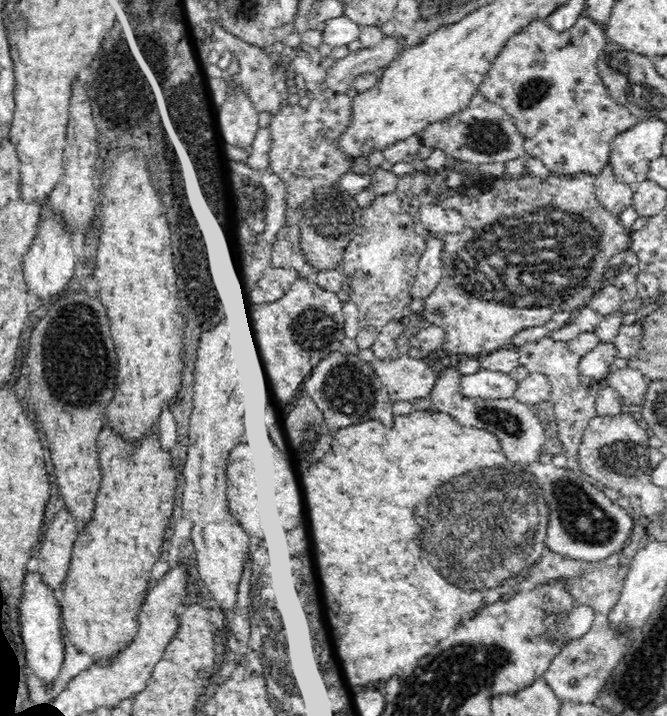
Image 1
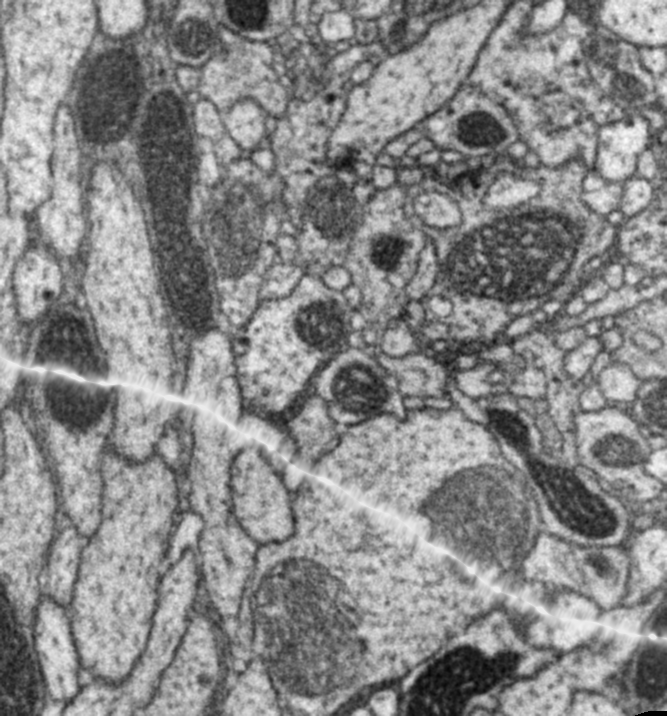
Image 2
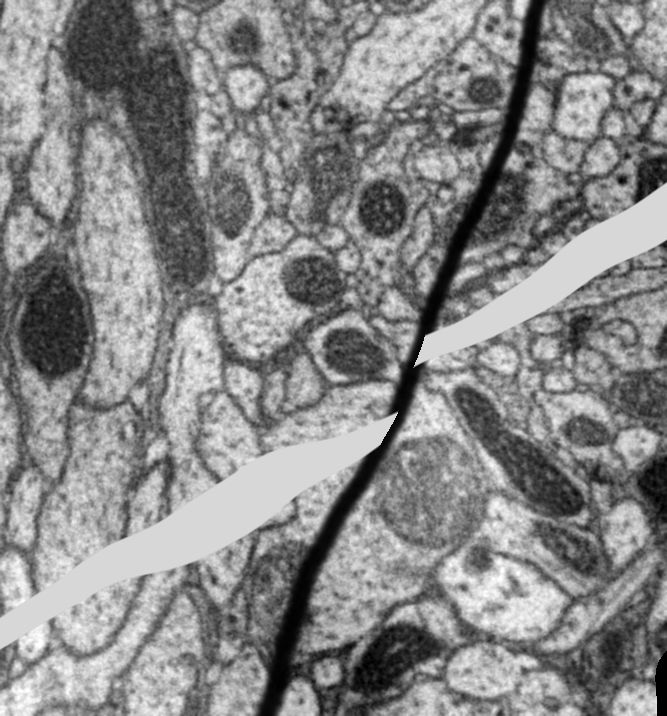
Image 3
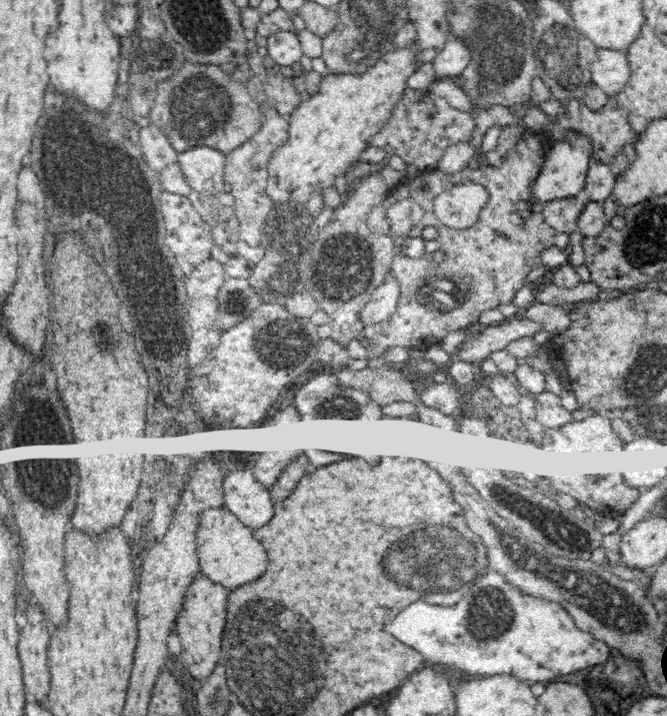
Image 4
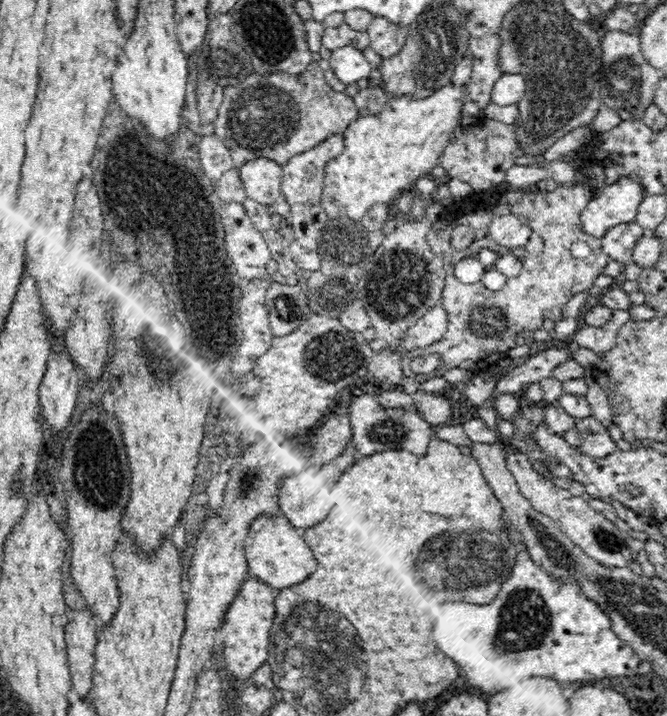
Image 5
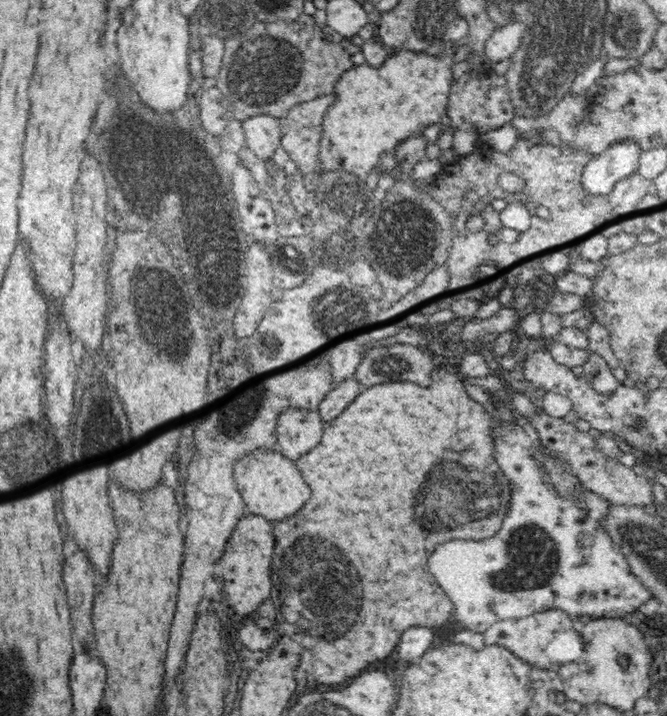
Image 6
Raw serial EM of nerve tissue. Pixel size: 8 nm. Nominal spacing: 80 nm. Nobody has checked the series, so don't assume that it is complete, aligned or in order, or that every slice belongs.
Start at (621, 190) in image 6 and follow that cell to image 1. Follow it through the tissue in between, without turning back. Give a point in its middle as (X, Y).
(615, 196)

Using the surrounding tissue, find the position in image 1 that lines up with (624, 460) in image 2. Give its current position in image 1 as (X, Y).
(634, 467)

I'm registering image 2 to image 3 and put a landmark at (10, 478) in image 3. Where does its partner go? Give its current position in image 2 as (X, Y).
(47, 552)

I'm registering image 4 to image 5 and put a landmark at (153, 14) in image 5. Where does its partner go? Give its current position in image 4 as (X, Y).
(85, 9)

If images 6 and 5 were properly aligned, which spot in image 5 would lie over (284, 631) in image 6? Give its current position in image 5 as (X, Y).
(284, 700)

